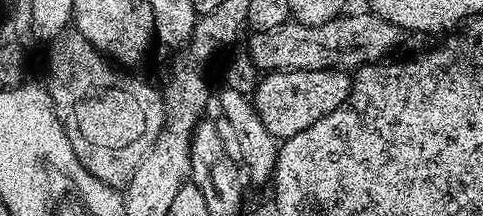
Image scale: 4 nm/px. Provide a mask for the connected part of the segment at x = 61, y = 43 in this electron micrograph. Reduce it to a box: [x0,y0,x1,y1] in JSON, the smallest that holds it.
[43,28,165,188]

